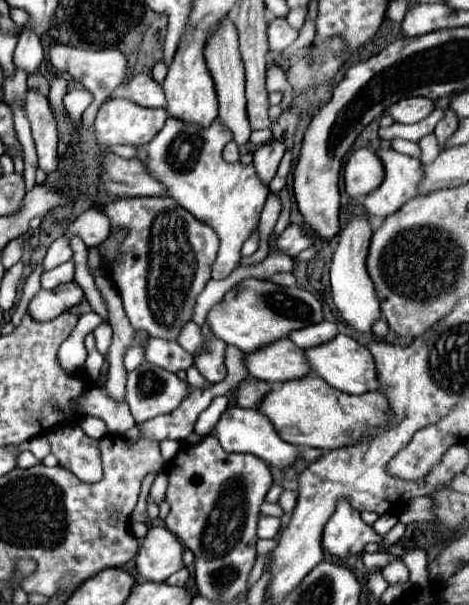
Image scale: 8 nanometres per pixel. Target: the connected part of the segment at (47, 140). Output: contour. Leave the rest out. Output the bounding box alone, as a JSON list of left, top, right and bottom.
[26,91,58,173]

